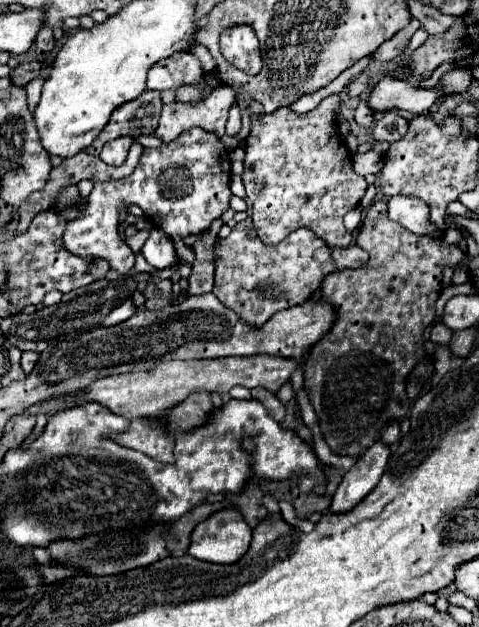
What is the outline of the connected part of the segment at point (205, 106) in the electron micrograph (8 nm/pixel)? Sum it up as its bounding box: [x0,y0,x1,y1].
[156,85,236,143]

